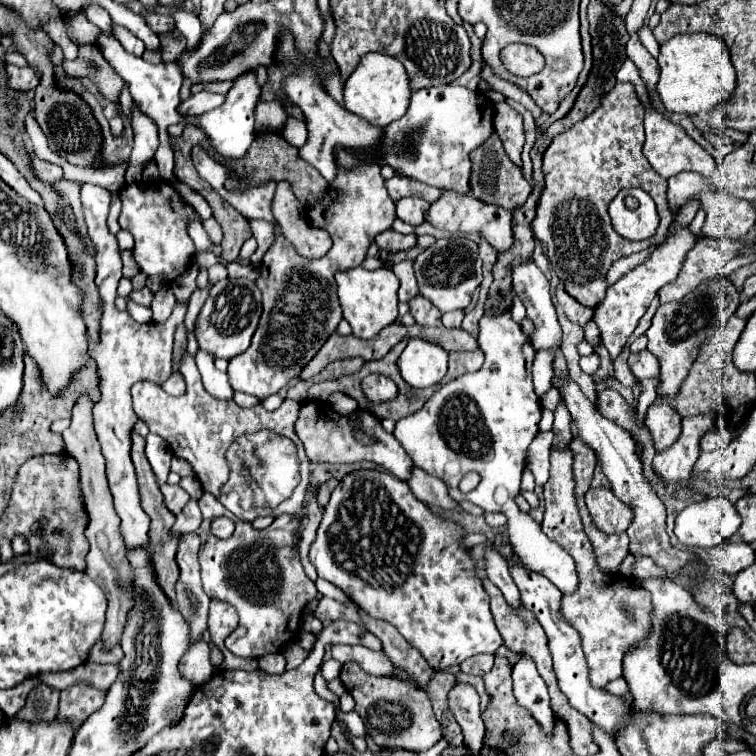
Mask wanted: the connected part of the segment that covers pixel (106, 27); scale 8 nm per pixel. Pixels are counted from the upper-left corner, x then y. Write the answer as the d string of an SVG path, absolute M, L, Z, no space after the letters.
M89 6L89 8L85 8L85 14L87 14L87 18L89 18L95 26L101 28L103 34L113 36L113 20L111 20L111 16L109 16L103 8L99 8L99 6Z

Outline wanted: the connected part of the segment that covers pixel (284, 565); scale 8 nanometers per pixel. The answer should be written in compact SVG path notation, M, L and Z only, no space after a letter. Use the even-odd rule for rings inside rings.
M203 494L199 500L203 522L197 528L201 538L199 564L205 592L231 604L239 614L239 626L227 636L225 646L239 658L261 658L271 652L279 652L287 640L295 640L301 626L301 610L309 600L317 596L315 584L305 576L299 562L299 554L291 552L299 540L291 540L301 524L295 524L291 516L279 516L265 530L253 530L249 522L235 520L235 532L227 540L219 540L209 532L209 522L217 516L231 518L211 494Z

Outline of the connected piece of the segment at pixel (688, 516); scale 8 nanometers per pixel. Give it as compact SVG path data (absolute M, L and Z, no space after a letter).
M707 498L689 504L675 518L675 536L683 546L713 548L739 530L741 518L727 498Z

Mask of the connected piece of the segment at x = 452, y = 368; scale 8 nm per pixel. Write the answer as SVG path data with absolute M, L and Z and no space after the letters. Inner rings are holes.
M471 350L471 352L451 352L448 360L448 372L439 384L446 384L461 376L461 374L469 374L469 372L479 370L481 362L483 362L481 350Z

